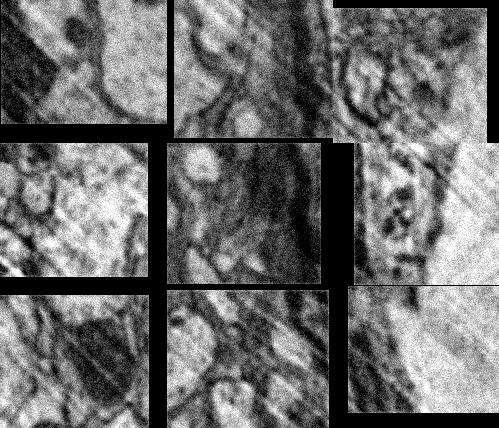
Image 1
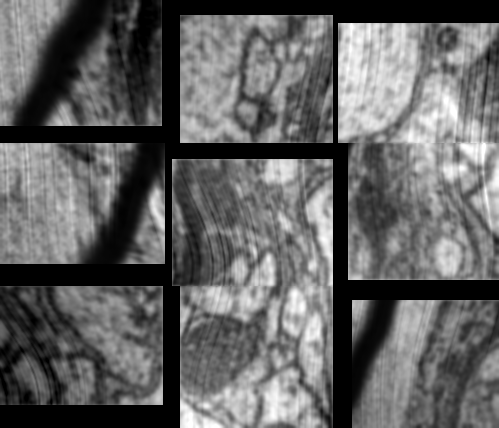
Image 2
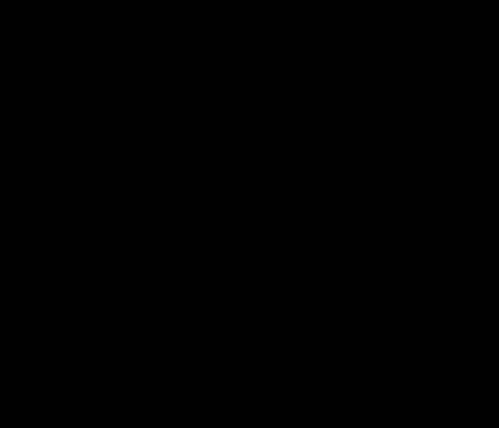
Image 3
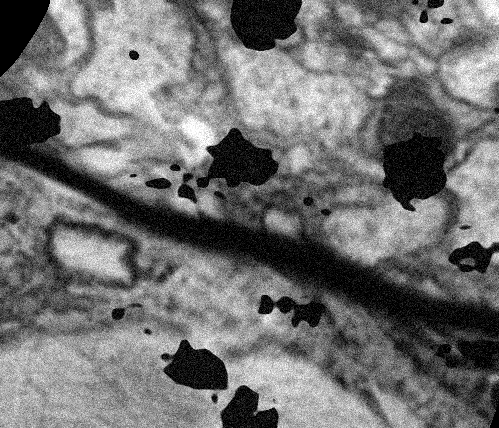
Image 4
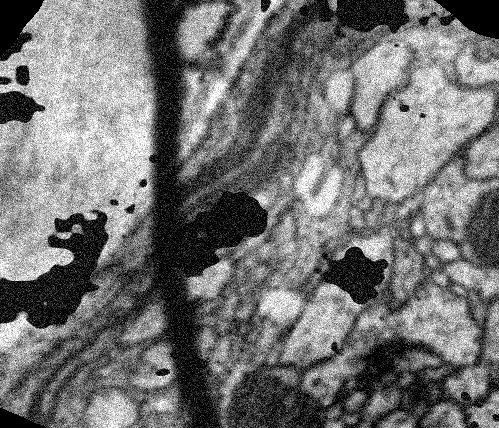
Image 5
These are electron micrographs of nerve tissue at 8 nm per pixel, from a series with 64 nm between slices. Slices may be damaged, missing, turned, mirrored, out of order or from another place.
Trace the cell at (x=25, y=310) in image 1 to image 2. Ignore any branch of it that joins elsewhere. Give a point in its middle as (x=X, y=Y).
(x=295, y=312)

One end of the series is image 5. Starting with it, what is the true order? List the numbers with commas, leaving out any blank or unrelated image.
5, 4, 2, 1

